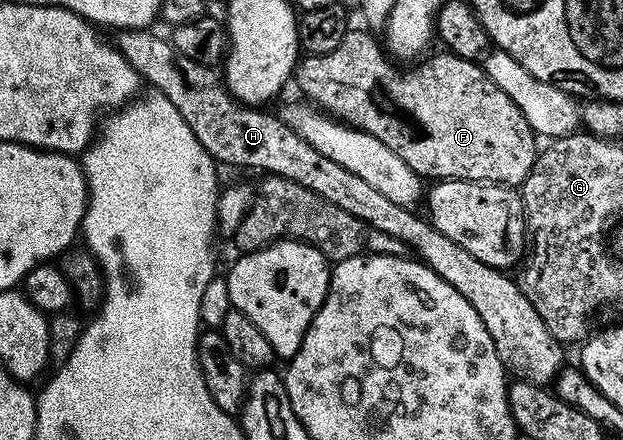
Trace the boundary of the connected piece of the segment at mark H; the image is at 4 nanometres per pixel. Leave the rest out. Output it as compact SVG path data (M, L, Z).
M124 28L116 31L113 37L115 49L125 58L125 62L129 62L129 66L133 66L140 78L151 83L154 91L160 92L169 98L169 102L173 102L173 106L177 106L177 114L185 119L213 160L261 170L262 173L297 182L341 210L348 211L353 217L361 218L377 230L389 234L389 238L397 238L397 242L401 242L408 253L414 254L441 278L445 278L445 282L449 282L449 286L453 286L453 290L457 290L457 294L461 294L461 298L465 298L465 302L477 310L481 322L485 322L485 330L489 330L489 338L493 338L497 358L501 358L504 370L514 379L547 386L562 372L565 367L564 345L553 338L553 334L549 334L549 326L545 326L533 302L525 298L522 287L516 281L514 284L506 271L481 262L481 258L473 258L465 246L457 246L453 238L441 234L428 219L422 215L419 217L408 205L389 202L389 198L374 190L360 176L339 166L309 145L278 115L240 104L227 91L220 73L214 67L185 58L166 35L158 36L151 31L155 30Z

